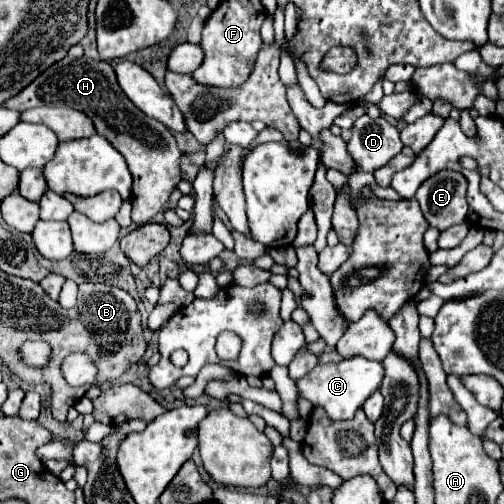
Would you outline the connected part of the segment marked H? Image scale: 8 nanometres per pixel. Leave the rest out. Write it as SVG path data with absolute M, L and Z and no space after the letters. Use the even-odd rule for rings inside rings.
M65 57L57 61L53 67L45 69L33 83L25 87L25 91L7 99L5 107L15 111L25 111L25 109L43 107L49 103L55 103L55 105L71 103L73 107L81 109L93 121L95 131L101 137L105 137L125 157L129 171L133 175L131 203L133 203L133 221L137 225L149 223L159 211L163 211L171 191L175 189L181 177L181 171L179 171L181 151L175 143L175 137L169 133L169 129L163 123L157 123L155 119L141 115L141 111L137 111L137 107L129 103L109 63L95 61L89 57L81 57L81 59Z

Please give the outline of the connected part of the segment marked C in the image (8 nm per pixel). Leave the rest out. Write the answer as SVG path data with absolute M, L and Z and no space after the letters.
M363 357L343 359L341 363L321 365L317 363L313 371L309 371L305 377L297 379L297 389L303 399L307 399L313 407L323 407L329 419L333 421L345 421L355 415L355 411L365 403L365 399L379 389L383 379L383 367L379 361L369 361Z

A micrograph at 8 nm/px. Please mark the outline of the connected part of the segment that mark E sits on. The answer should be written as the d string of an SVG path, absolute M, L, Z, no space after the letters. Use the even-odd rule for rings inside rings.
M443 169L435 177L429 177L415 193L425 219L439 231L465 221L469 211L465 197L467 179L459 171L451 169Z

